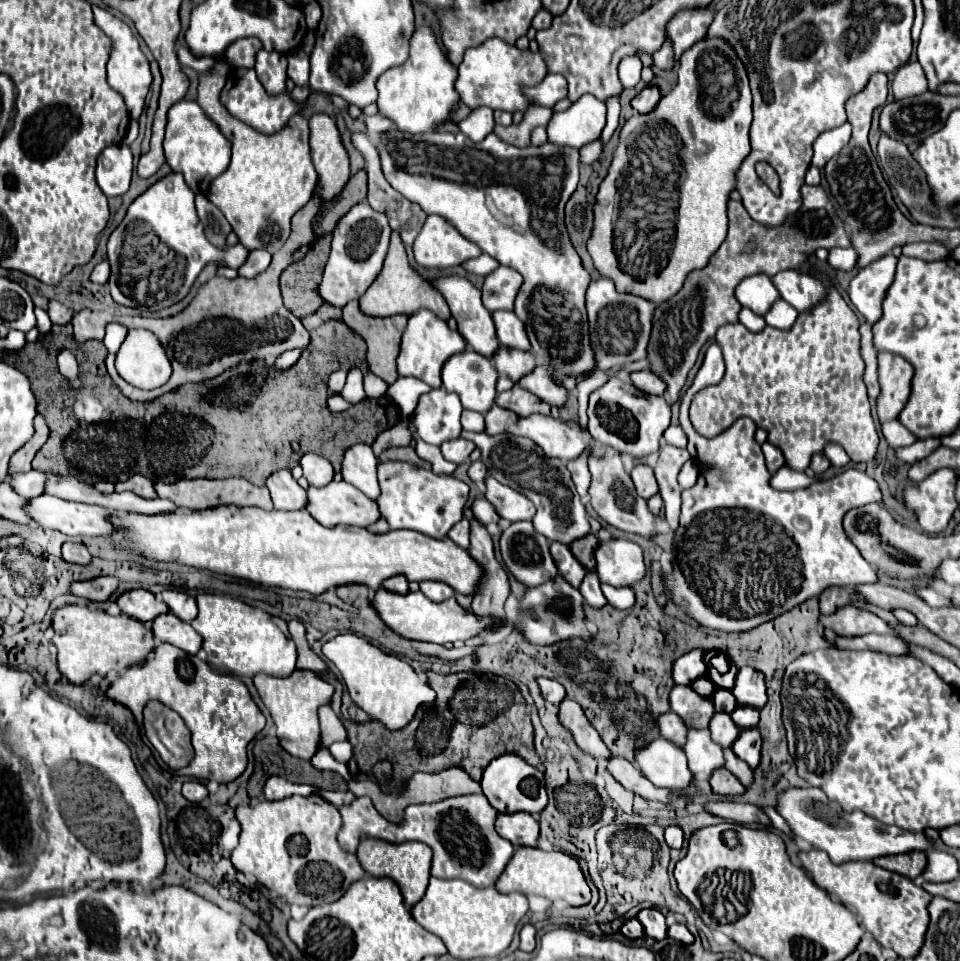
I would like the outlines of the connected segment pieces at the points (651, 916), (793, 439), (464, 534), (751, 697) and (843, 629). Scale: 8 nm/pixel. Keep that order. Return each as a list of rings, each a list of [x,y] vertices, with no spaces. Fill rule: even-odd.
[[[656,908],[640,910],[638,920],[644,926],[644,932],[648,936],[652,936],[654,940],[664,940],[666,938],[666,922],[664,922],[664,914],[660,910],[656,910]]]
[[[814,270],[812,274],[824,282],[826,298],[814,308],[800,312],[790,330],[766,326],[762,332],[750,332],[742,324],[728,324],[716,332],[716,342],[720,344],[726,362],[726,374],[720,384],[700,390],[690,406],[690,420],[696,432],[706,438],[720,434],[742,416],[752,418],[758,428],[768,432],[768,442],[782,450],[784,464],[798,472],[808,468],[814,454],[824,454],[826,444],[840,444],[852,462],[870,462],[880,440],[862,380],[864,360],[860,356],[860,322],[826,272]]]
[[[460,520],[450,532],[448,532],[448,538],[452,542],[456,542],[460,548],[468,548],[470,544],[470,522],[468,520]]]
[[[750,666],[740,668],[736,674],[732,694],[738,702],[738,706],[752,706],[752,708],[760,710],[768,700],[766,688],[764,688],[764,676],[760,676],[760,672],[752,670]]]
[[[844,606],[844,608],[836,610],[836,614],[830,614],[830,616],[820,616],[820,622],[824,624],[824,628],[832,626],[832,630],[838,636],[864,636],[864,634],[870,634],[870,632],[896,634],[878,616],[874,616],[866,610],[852,608],[852,606]]]

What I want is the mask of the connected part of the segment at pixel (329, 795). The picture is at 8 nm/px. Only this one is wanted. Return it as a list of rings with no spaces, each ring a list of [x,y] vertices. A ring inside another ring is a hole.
[[[318,792],[318,794],[336,808],[340,808],[344,804],[350,804],[350,800],[356,800],[356,796],[352,792]]]

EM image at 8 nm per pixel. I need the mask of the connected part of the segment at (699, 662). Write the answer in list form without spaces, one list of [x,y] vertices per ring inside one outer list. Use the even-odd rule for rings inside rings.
[[[692,650],[692,652],[680,656],[680,658],[674,662],[672,680],[674,680],[674,684],[686,686],[686,684],[692,684],[692,680],[704,676],[706,670],[708,670],[708,668],[706,668],[706,664],[704,664],[704,652]]]

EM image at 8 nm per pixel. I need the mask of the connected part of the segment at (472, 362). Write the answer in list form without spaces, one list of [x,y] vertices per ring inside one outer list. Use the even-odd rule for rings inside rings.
[[[464,350],[446,360],[442,368],[442,386],[460,396],[466,410],[486,414],[494,404],[498,372],[490,358]]]

